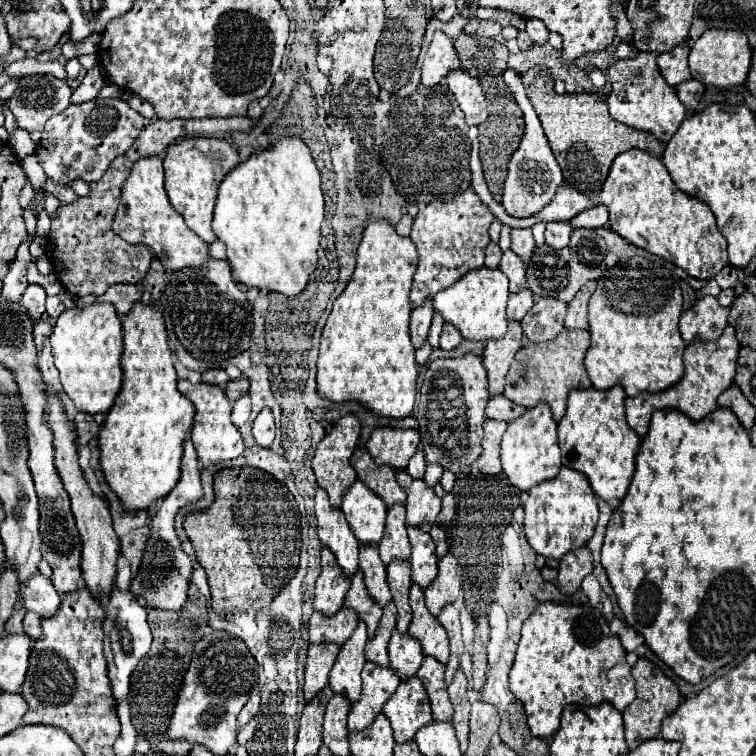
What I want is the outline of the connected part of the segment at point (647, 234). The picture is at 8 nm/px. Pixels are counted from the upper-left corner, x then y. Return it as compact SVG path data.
M633 148L619 154L611 164L601 192L591 196L573 192L571 186L563 184L553 196L551 204L527 220L533 220L533 224L571 220L579 212L593 206L605 206L609 210L609 226L615 228L621 238L629 240L637 248L665 258L667 262L673 262L693 278L715 278L721 268L727 266L727 242L719 232L709 206L697 198L685 196L673 184L665 164L649 152Z

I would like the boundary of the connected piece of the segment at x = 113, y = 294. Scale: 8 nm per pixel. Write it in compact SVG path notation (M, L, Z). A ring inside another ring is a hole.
M113 284L103 296L101 296L101 302L113 302L117 304L117 312L119 316L123 318L135 302L141 300L141 290L137 286L131 286L131 284Z

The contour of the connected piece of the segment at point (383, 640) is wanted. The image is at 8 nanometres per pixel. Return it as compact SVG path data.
M387 604L383 608L383 616L381 616L381 624L375 632L375 638L367 642L365 646L365 658L367 662L373 662L377 666L389 666L389 656L387 656L387 644L391 638L391 632L395 628L395 616L397 616L397 608L395 604Z

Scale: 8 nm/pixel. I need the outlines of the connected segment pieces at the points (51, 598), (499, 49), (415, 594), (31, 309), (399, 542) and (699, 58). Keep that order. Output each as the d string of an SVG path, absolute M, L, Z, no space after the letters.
M37 572L35 576L29 576L21 584L21 596L23 596L23 606L27 610L37 612L39 616L55 614L61 604L61 596L53 588L51 580L45 578L41 572Z
M461 34L455 40L455 50L461 60L461 68L465 72L471 72L475 78L497 76L507 68L509 50L497 40Z
M417 584L411 586L409 604L411 604L411 610L413 610L409 636L419 638L421 650L423 650L425 656L431 656L431 658L439 660L441 664L447 664L447 658L449 658L447 634L441 628L439 620L435 616L431 616L431 612L427 610L423 590Z
M29 284L25 294L21 296L21 304L27 308L29 316L37 322L49 320L49 314L45 312L45 298L47 298L47 294L45 294L43 286L37 286L37 284Z
M395 504L387 510L387 524L385 524L385 536L381 540L379 556L385 566L389 566L391 560L409 560L411 548L407 538L407 524L405 524L405 506Z
M711 28L703 32L703 36L693 44L689 52L689 68L695 80L705 86L731 88L745 82L751 66L751 48L747 44L747 36L739 30L717 30Z

